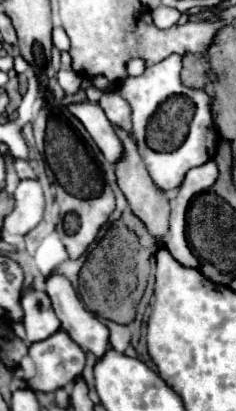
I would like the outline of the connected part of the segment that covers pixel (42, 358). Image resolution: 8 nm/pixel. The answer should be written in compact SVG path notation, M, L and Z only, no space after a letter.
M62 329L44 341L32 343L28 355L36 365L36 377L28 383L34 391L56 391L74 383L86 361L84 351Z

